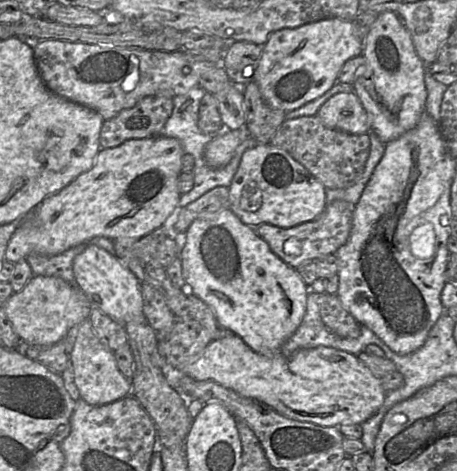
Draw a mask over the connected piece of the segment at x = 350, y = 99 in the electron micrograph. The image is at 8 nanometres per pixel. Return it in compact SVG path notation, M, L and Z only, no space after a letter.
M354 91L332 96L316 116L325 126L348 134L360 135L371 131L368 114Z

